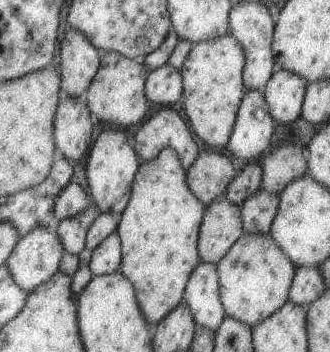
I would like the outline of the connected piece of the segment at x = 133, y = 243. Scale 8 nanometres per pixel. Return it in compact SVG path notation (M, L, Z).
M163 149L153 161L141 163L134 177L129 204L116 230L123 255L120 272L135 287L139 308L148 323L159 323L184 302L189 277L201 263L198 237L206 207L191 193L186 180L186 170L173 149Z

